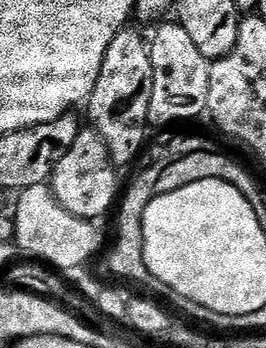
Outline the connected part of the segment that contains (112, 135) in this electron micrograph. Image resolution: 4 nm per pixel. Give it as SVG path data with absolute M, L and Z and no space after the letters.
M132 26L124 27L114 38L114 42L110 42L110 50L106 50L106 58L102 62L98 82L86 101L88 116L93 120L89 121L106 142L112 161L118 166L128 164L132 159L133 163L145 143L145 125L142 123L141 109L140 112L136 109L136 99L140 95L140 99L145 95L151 78L152 50L149 41L145 37L143 40Z

